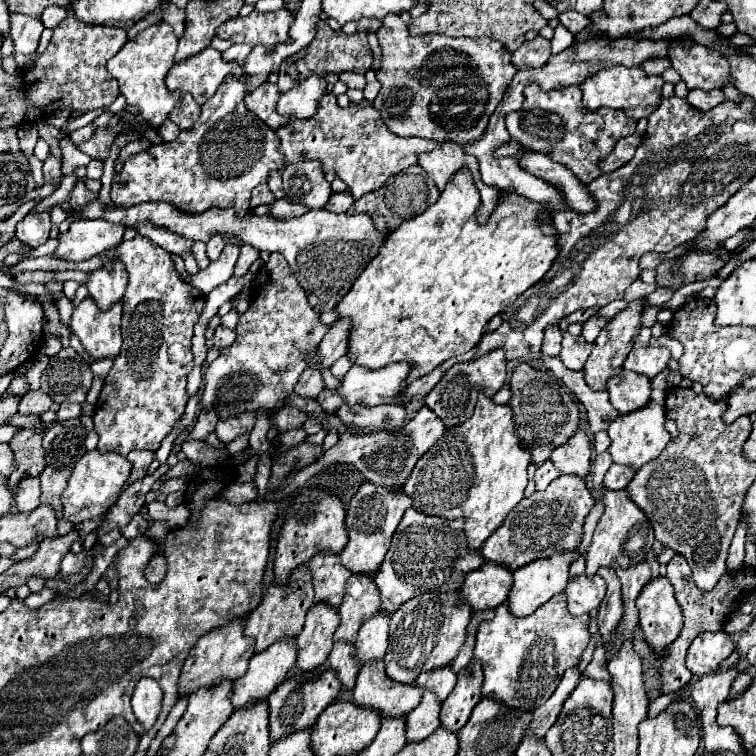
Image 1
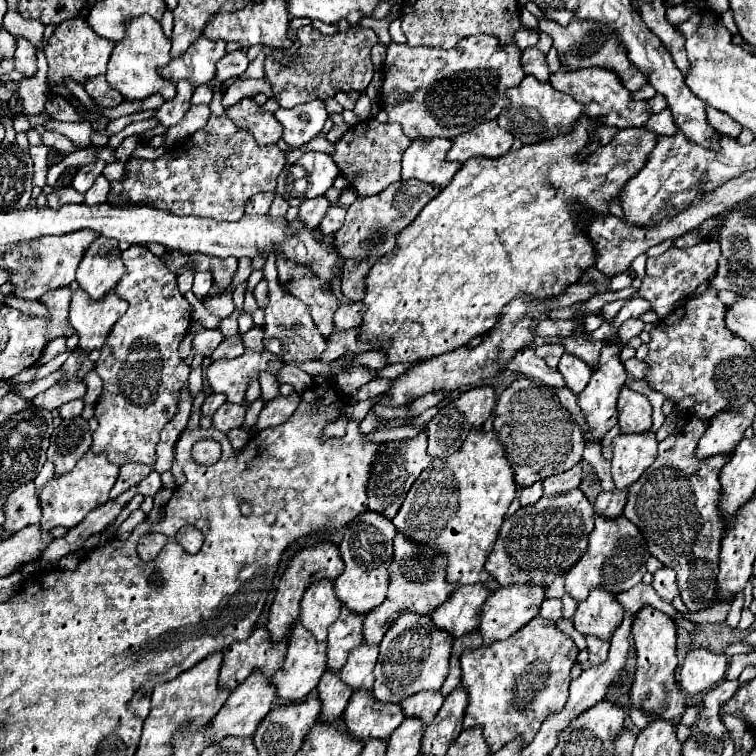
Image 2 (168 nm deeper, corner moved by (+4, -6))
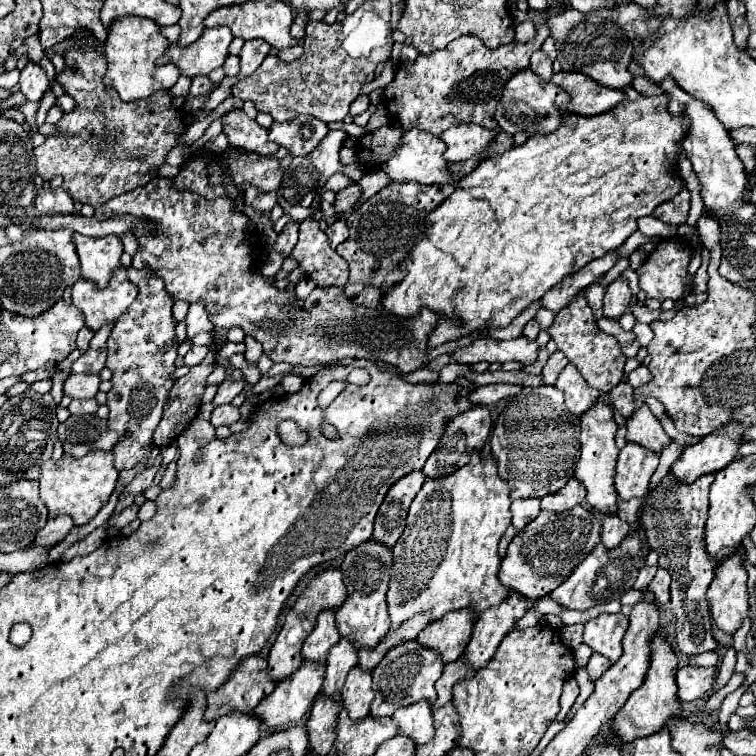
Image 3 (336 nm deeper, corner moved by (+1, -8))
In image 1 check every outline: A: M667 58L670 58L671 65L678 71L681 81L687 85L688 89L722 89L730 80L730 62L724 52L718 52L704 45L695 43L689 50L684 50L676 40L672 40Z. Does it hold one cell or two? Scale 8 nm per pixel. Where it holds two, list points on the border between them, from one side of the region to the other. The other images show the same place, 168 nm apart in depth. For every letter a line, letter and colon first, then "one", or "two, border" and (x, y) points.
A: one

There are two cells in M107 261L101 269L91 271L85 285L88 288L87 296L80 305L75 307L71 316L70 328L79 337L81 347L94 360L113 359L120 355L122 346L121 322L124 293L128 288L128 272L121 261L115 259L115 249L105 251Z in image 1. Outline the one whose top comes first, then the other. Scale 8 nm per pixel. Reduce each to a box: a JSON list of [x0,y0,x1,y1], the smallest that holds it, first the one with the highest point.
[[85,249,129,312],[71,296,122,360]]

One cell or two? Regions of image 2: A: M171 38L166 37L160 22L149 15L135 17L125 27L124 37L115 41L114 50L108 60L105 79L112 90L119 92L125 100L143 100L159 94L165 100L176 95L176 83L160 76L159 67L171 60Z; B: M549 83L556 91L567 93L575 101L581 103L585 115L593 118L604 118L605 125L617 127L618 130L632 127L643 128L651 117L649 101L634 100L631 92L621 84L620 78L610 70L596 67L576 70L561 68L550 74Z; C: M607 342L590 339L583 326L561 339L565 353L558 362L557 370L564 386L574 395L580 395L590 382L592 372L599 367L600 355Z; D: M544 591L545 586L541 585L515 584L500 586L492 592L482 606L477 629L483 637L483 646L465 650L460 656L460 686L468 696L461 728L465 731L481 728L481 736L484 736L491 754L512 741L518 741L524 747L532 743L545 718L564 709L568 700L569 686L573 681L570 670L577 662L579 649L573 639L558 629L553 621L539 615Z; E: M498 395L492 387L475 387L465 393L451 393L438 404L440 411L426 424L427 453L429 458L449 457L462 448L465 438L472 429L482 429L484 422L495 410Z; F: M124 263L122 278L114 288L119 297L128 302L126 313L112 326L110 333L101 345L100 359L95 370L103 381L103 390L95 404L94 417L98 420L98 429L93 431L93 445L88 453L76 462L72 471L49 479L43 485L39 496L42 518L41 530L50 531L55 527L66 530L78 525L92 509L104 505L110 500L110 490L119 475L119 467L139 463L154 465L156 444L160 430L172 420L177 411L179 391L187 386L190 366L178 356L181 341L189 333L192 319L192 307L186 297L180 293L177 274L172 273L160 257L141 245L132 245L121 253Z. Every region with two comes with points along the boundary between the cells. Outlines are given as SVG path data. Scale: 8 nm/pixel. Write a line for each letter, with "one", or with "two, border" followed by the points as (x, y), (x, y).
A: one
B: one
C: two, border (565, 353), (568, 352), (571, 355), (577, 356), (592, 371)
D: two, border (538, 615), (534, 616), (506, 638), (495, 640), (491, 644), (483, 646)
E: one
F: two, border (90, 450), (103, 452), (118, 468)

